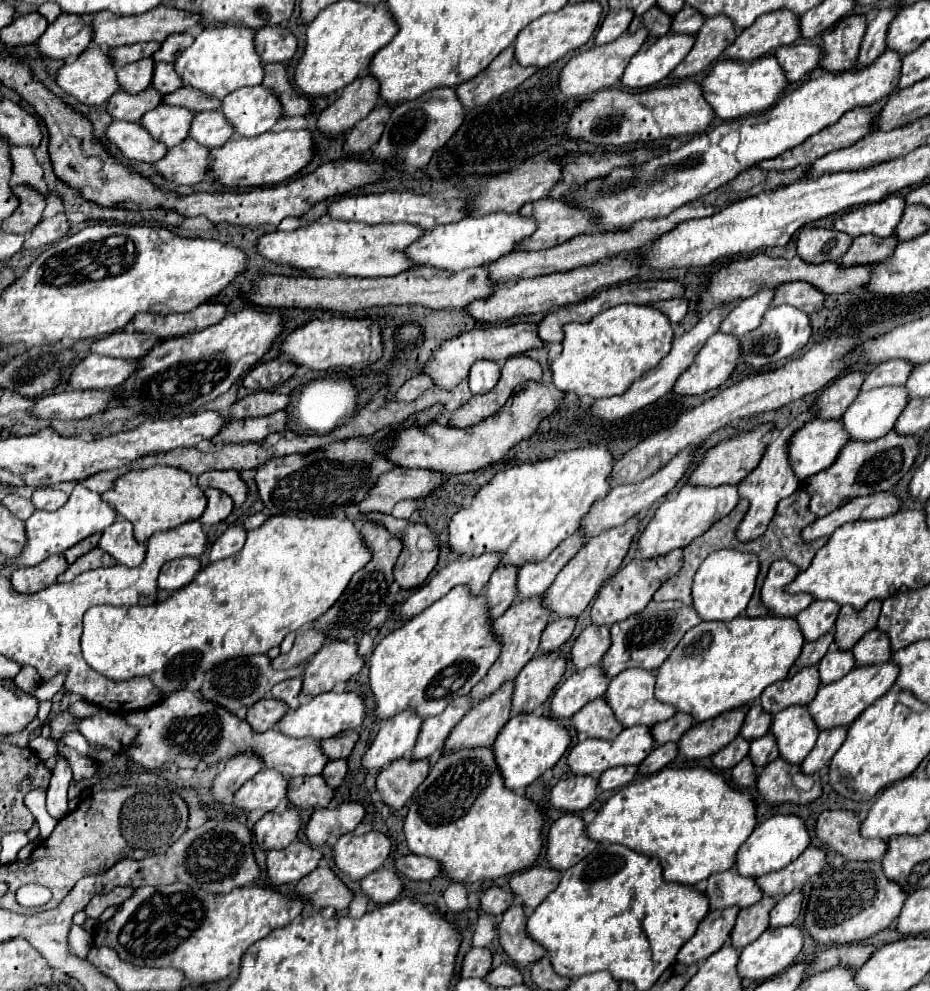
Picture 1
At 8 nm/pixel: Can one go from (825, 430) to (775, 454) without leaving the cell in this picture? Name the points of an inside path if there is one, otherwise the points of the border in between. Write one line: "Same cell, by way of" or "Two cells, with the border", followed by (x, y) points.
Two cells, with the border (802, 483), (796, 477), (789, 462), (788, 447), (796, 431), (805, 427), (806, 423), (813, 421), (815, 416)

